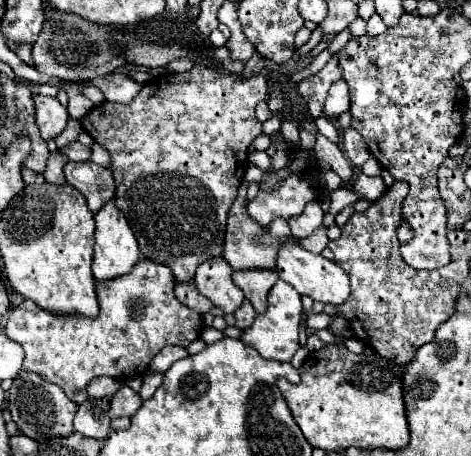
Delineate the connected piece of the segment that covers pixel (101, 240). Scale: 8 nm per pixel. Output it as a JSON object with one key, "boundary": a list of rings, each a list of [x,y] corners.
{"boundary":[[[110,201],[94,215],[94,219],[96,219],[96,245],[94,245],[94,263],[92,263],[94,279],[108,281],[130,273],[132,267],[140,261],[140,251],[136,237],[128,227],[124,215],[120,215],[120,211],[116,211],[116,205]]]}

